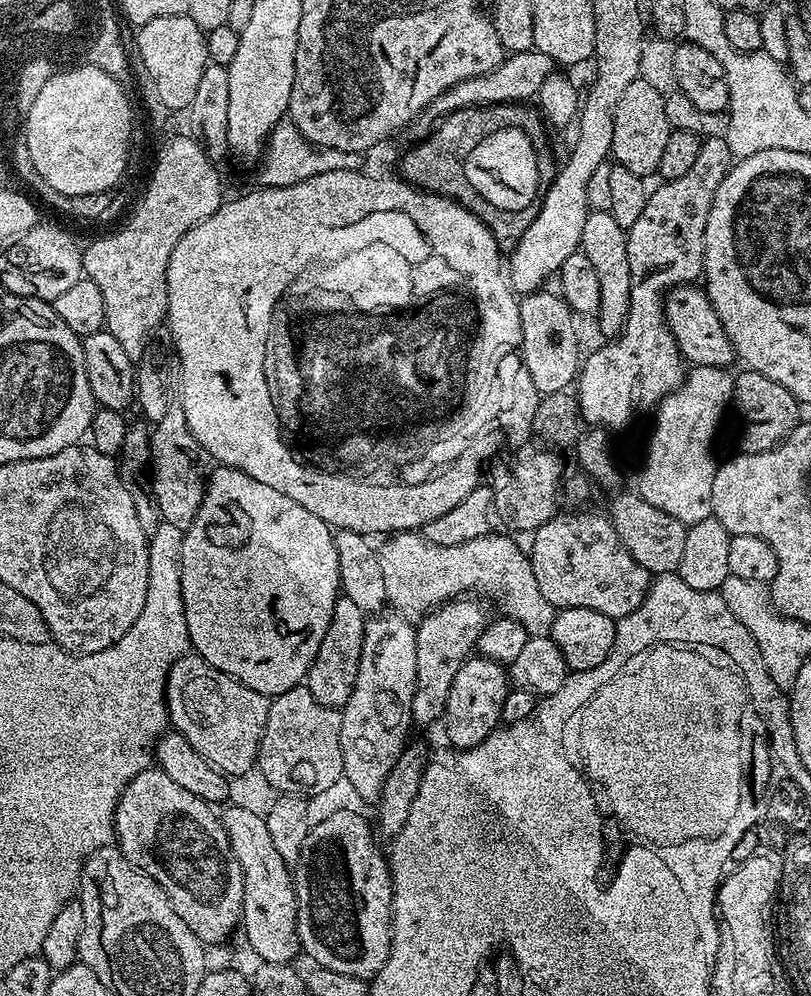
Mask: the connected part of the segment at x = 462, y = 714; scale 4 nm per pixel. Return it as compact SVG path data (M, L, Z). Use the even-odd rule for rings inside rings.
M479 654L465 660L458 674L454 674L454 686L450 686L450 698L446 698L444 707L442 725L448 731L447 743L457 750L473 748L501 727L502 706L509 691L510 672L505 665Z

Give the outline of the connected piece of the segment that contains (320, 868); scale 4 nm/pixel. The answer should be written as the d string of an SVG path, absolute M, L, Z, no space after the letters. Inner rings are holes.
M348 808L330 813L325 820L313 823L308 829L294 883L298 906L296 933L303 955L308 955L313 965L365 978L375 978L382 966L386 966L392 945L392 869L389 857L380 853L375 839L373 825L368 825Z

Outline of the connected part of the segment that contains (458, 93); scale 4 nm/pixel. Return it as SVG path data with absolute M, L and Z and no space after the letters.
M514 52L505 55L504 61L492 72L474 78L466 78L466 82L458 82L450 90L446 90L435 102L424 109L423 119L439 121L449 112L457 112L463 108L481 108L487 104L511 104L513 102L531 101L546 82L546 78L554 70L549 56L537 52Z

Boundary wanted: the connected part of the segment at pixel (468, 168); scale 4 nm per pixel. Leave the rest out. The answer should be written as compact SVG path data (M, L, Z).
M524 128L494 130L486 138L482 138L482 142L474 146L474 150L470 150L464 163L464 173L470 186L474 186L474 190L478 190L478 194L482 194L486 202L490 202L490 206L498 206L498 210L517 212L537 199L538 189L541 187L540 160L526 133Z

